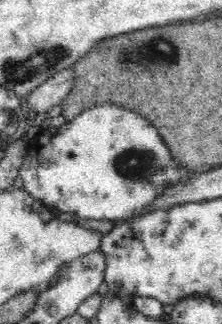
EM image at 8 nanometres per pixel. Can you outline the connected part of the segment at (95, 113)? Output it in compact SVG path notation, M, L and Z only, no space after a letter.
M109 104L90 107L89 110L85 110L83 114L77 115L77 118L74 118L72 122L66 121L65 124L59 126L59 128L42 128L40 132L32 138L31 142L29 142L29 148L26 150L26 156L19 172L19 178L24 183L24 189L46 205L55 206L57 210L65 212L65 214L76 214L79 218L112 220L115 222L122 219L127 220L145 213L145 208L148 208L148 204L151 204L157 195L163 194L165 189L172 187L179 181L188 179L191 175L194 175L191 170L181 168L181 166L171 158L169 148L163 144L161 136L157 134L157 128L155 128L153 124L149 124L149 120L145 120L143 116L139 116L139 114L135 114L135 112L123 110L123 108L119 108L119 106L109 106Z

